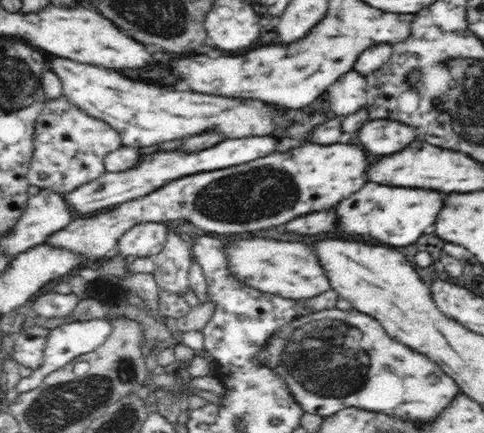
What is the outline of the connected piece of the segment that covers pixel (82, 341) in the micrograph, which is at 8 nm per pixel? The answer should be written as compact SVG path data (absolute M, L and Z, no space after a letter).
M109 318L94 319L87 321L72 321L61 326L50 329L47 339L45 340L45 349L43 352L43 363L37 369L34 369L30 376L22 377L16 389L18 392L28 392L40 386L46 376L52 374L53 371L60 370L66 366L68 362L72 362L74 358L83 354L95 351L107 338L112 330Z

